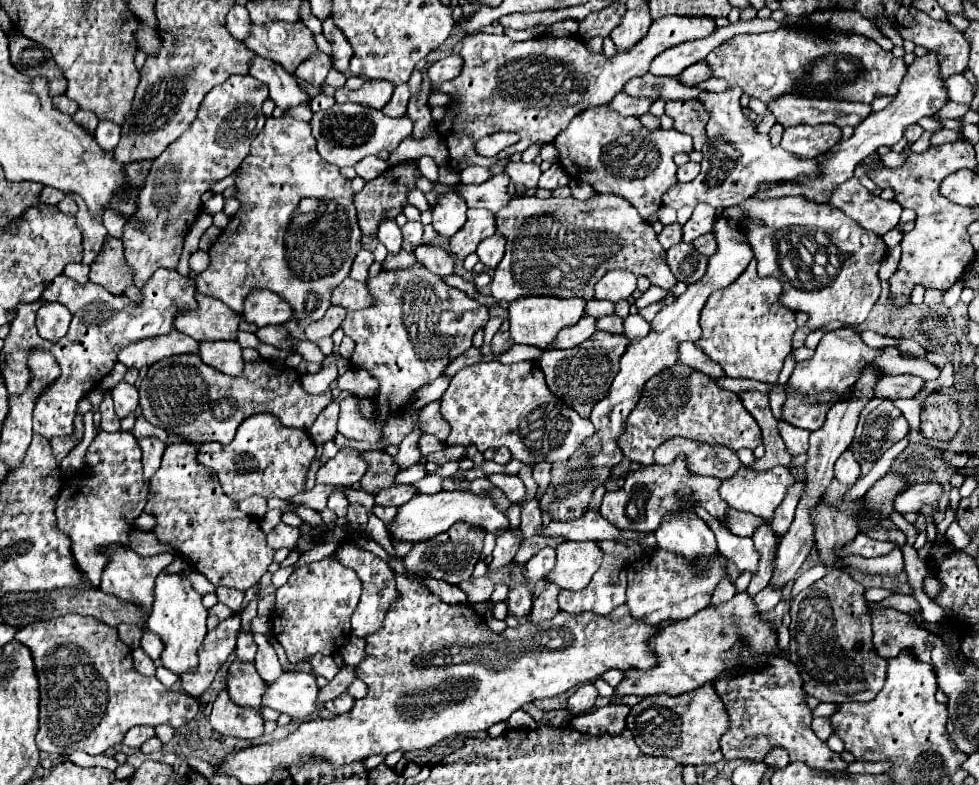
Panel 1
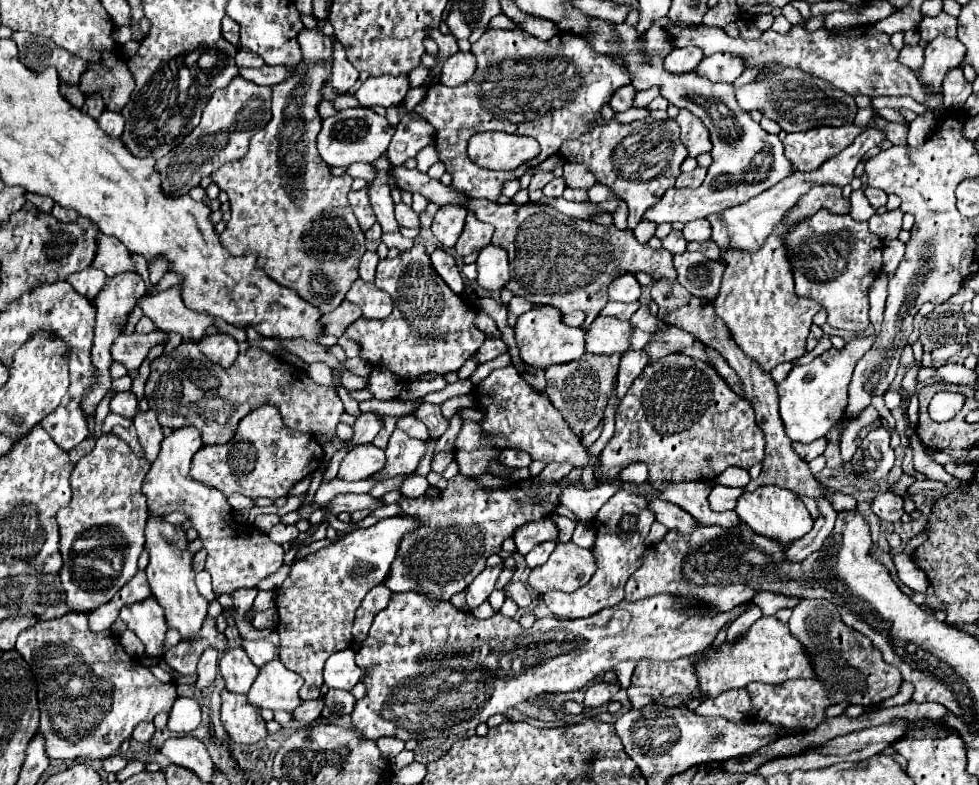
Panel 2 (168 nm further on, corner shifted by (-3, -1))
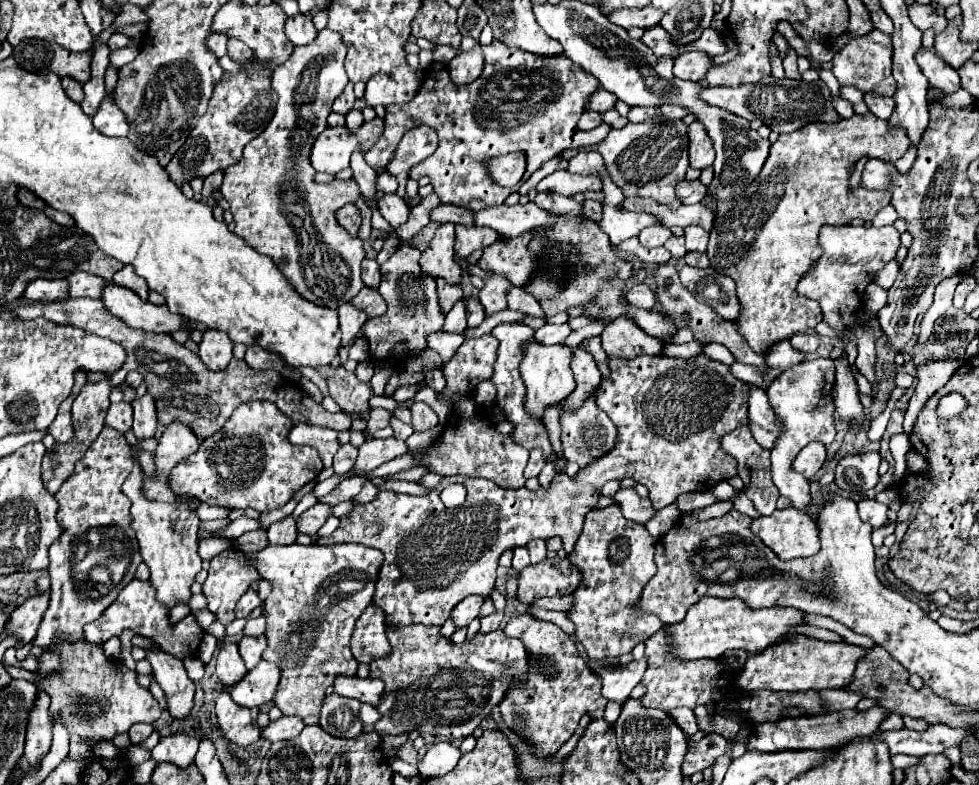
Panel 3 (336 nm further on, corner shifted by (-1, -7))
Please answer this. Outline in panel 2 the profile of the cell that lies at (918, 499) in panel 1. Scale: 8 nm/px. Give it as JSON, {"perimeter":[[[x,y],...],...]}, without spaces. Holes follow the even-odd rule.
{"perimeter":[[[891,492],[879,494],[871,502],[871,510],[879,520],[887,520],[887,522],[895,524],[903,516],[903,498],[895,496]]]}

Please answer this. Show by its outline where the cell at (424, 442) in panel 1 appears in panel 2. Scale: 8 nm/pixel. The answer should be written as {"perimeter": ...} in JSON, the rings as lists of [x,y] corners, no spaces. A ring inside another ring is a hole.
{"perimeter":[[[395,430],[389,438],[387,444],[387,466],[383,466],[383,470],[379,474],[373,474],[373,478],[377,482],[393,478],[393,476],[407,476],[415,470],[415,466],[419,464],[421,456],[425,454],[425,446],[427,442],[423,440],[415,440],[409,438],[403,430]]]}

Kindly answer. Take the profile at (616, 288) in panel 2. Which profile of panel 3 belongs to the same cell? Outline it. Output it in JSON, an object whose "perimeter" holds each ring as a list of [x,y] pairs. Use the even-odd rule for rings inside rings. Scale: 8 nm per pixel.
{"perimeter":[[[631,284],[631,288],[625,294],[625,300],[635,306],[635,308],[643,308],[643,310],[651,310],[655,308],[655,292],[651,290],[649,284]]]}

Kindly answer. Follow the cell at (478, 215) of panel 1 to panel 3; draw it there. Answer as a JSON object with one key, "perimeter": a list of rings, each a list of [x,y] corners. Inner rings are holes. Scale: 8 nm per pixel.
{"perimeter":[[[457,226],[455,228],[455,254],[459,258],[469,258],[469,254],[473,254],[475,250],[481,250],[497,240],[499,240],[499,232],[493,228]]]}

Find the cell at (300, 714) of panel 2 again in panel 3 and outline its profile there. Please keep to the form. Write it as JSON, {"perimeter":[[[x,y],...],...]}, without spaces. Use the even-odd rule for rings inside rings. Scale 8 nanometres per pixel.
{"perimeter":[[[281,716],[279,720],[271,722],[265,730],[261,730],[261,736],[271,742],[291,740],[291,738],[299,736],[303,728],[305,728],[305,722],[299,716]]]}

